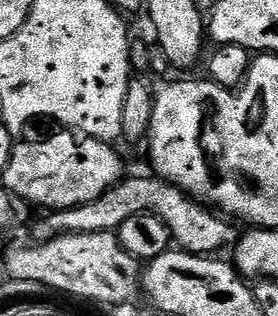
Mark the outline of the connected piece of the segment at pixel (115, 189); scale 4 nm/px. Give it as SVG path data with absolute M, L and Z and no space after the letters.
M153 175L147 177L130 177L118 182L108 191L104 191L96 199L71 209L56 209L47 212L34 225L35 242L50 241L54 237L62 237L66 233L114 233L124 223L124 219L132 219L132 215L151 213L156 215L168 227L173 244L179 250L199 255L214 255L227 245L233 246L236 232L225 216L215 210L198 204L186 196L174 185L161 181Z

